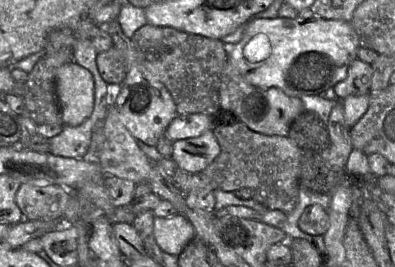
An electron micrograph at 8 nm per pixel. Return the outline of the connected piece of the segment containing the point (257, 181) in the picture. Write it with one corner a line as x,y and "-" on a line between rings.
233,119
231,120
223,120
223,122
216,121
213,127
213,133
216,137
216,140
220,147
220,152
216,156
216,158
201,172
210,178
212,178
216,184
217,188
221,189
223,191
230,191
234,192
237,189
240,188
250,188
253,190
253,199
257,201
262,206
270,209
270,210
281,210
284,213
290,213
297,204
298,192
299,192
299,177
300,177
300,169
301,169
301,155
302,155
302,149
300,149
290,138
286,136
272,136
272,135
265,135
258,132
255,132
248,128
245,124
241,122
236,122

